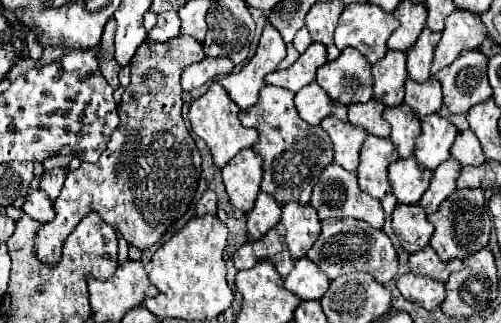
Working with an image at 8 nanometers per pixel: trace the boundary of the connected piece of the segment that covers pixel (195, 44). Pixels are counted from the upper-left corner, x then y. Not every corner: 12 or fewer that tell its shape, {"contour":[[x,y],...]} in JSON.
{"contour":[[194,36],[146,38],[120,126],[70,172],[36,256],[98,212],[150,248],[188,210],[200,152],[182,118]]}

